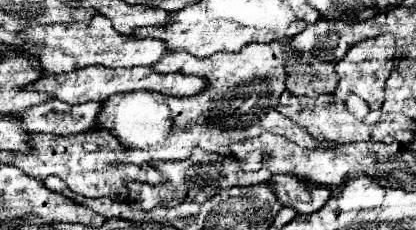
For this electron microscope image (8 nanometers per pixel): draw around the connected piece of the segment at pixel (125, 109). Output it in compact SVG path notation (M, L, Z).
M288 40L250 44L240 52L212 54L212 58L196 58L188 52L168 52L156 64L156 70L202 76L210 82L208 90L190 98L172 98L148 90L114 94L104 102L104 110L94 126L110 130L124 146L132 148L128 154L132 164L152 160L186 160L194 148L230 154L228 148L232 142L250 140L262 132L280 134L304 148L338 146L336 142L316 142L316 138L308 136L305 127L292 123L288 117L274 110L280 94L284 92L284 62L288 58L296 58L296 54L292 54L292 46L288 46Z

